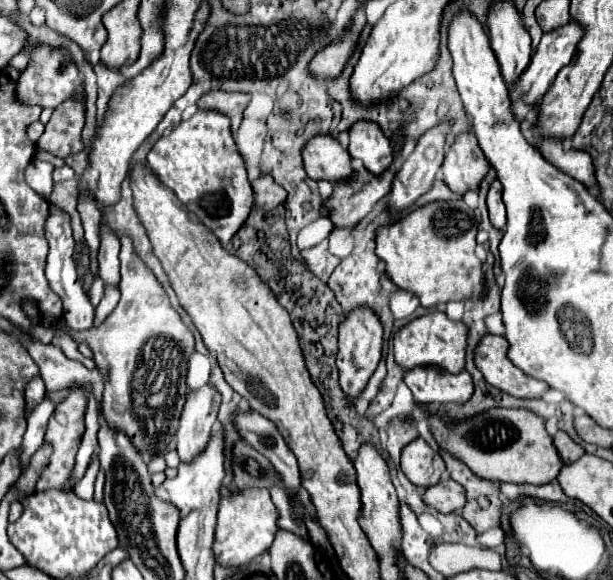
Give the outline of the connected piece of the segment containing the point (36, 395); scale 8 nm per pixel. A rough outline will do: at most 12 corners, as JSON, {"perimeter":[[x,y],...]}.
{"perimeter":[[36,378],[26,388],[26,418],[44,400],[46,386]]}

